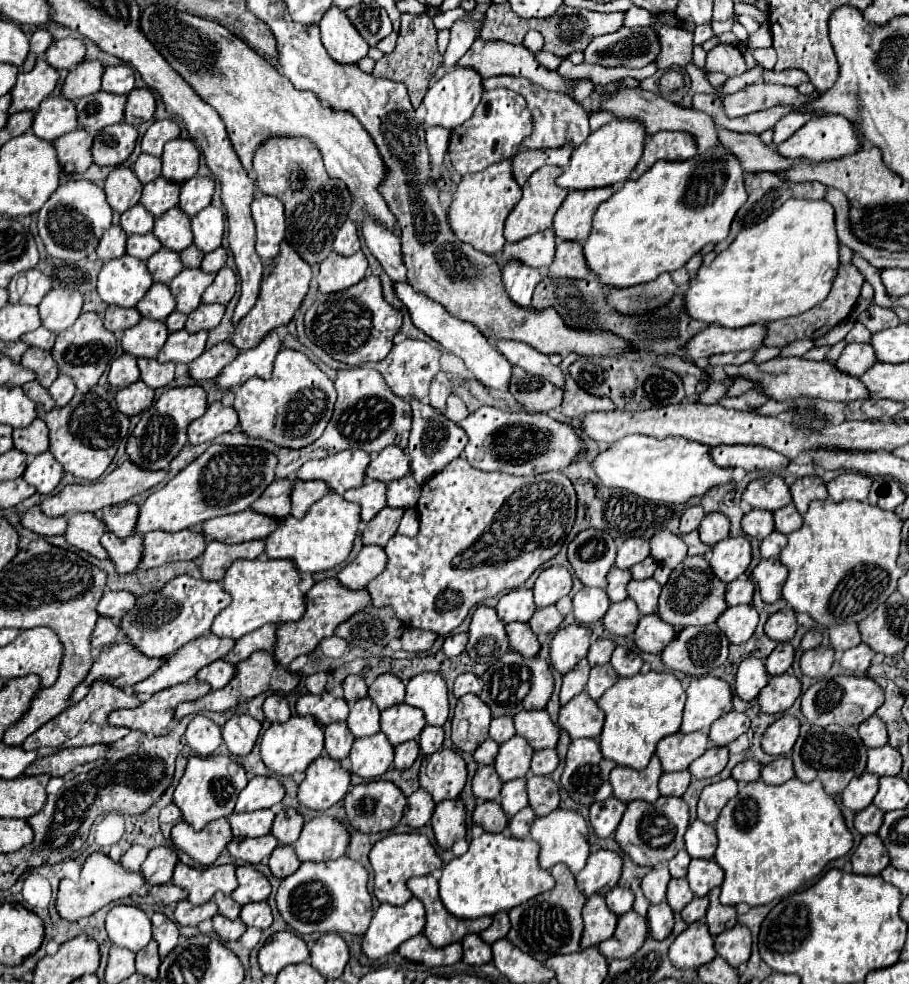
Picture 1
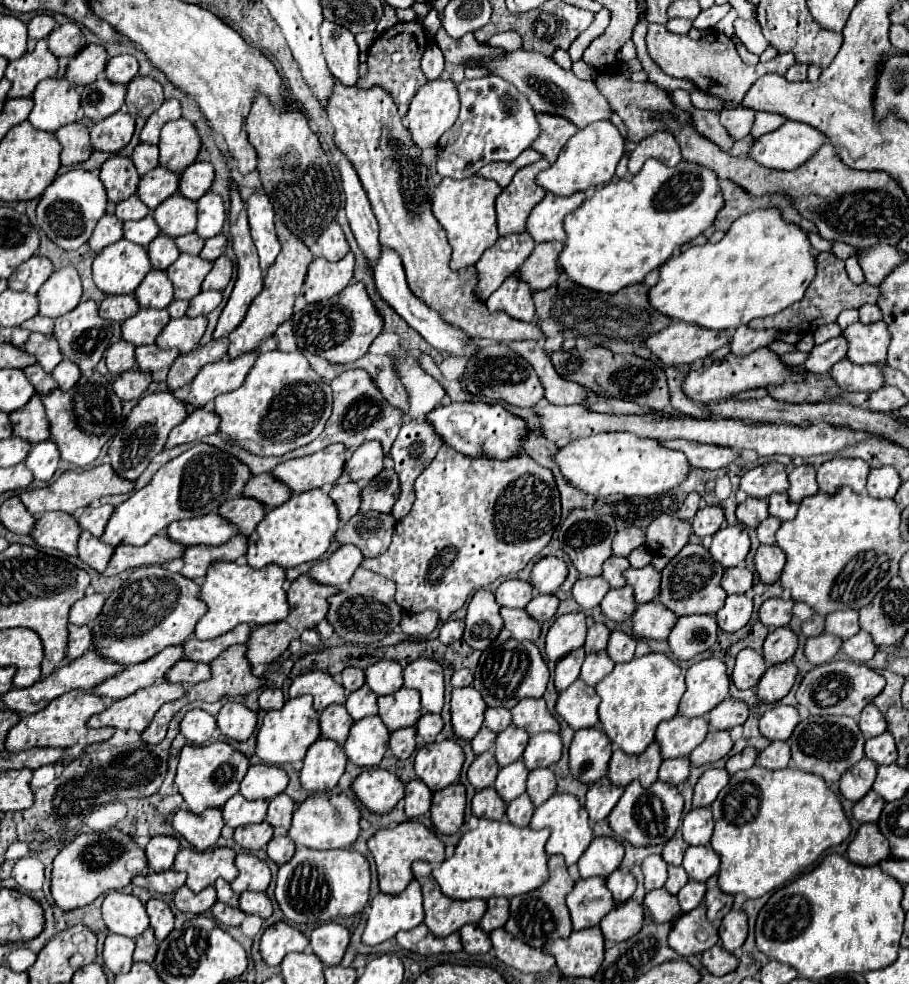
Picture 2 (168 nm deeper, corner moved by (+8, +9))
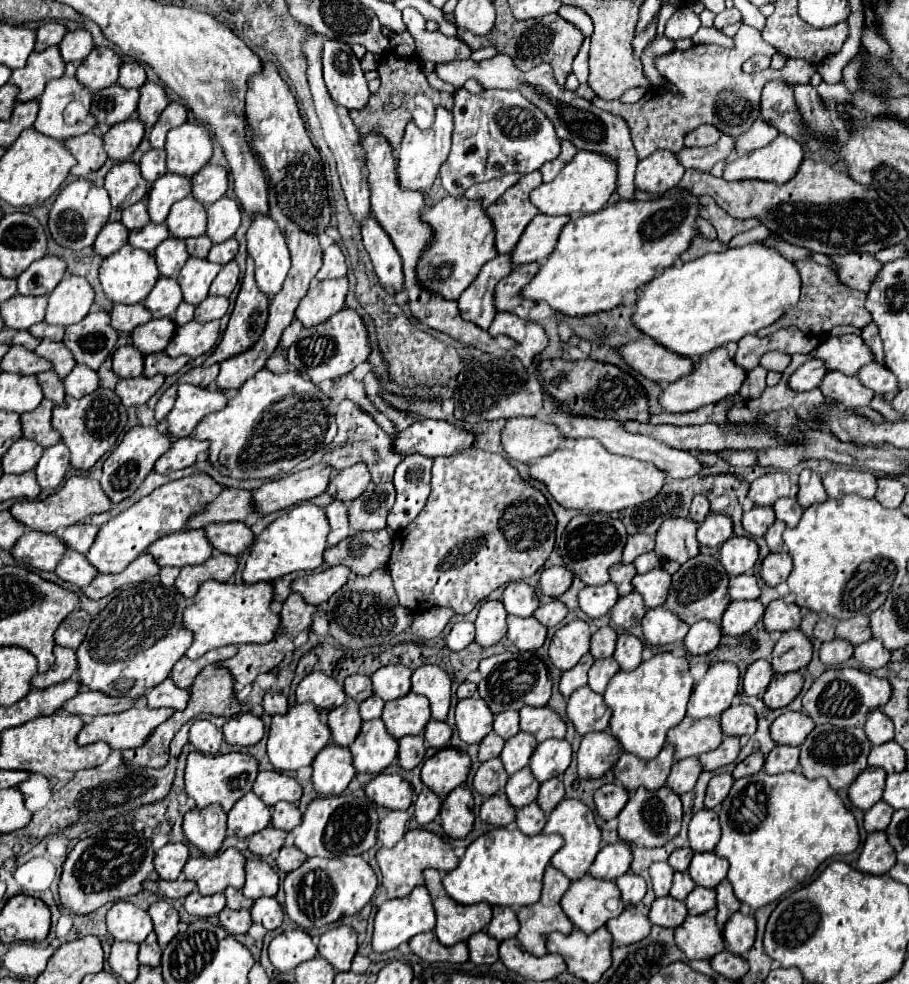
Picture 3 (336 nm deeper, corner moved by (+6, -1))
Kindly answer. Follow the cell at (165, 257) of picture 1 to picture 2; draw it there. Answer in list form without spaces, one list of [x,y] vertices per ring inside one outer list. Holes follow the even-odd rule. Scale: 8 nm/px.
[[[167,235],[155,237],[155,241],[149,243],[147,251],[151,257],[153,269],[161,269],[161,271],[165,271],[179,257],[179,249],[175,245],[175,239],[169,239]]]

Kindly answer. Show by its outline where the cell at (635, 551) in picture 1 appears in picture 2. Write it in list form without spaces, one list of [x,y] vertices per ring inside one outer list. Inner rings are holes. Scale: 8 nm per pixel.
[[[639,527],[621,529],[613,539],[613,555],[627,557],[633,549],[641,547],[643,543],[645,543],[645,529],[639,529]]]

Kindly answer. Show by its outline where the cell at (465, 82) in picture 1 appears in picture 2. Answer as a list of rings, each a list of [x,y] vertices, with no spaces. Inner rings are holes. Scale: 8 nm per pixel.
[[[429,81],[425,83],[415,97],[411,99],[409,111],[407,111],[407,129],[411,133],[413,143],[423,151],[423,149],[431,149],[437,147],[439,137],[453,127],[453,123],[457,121],[459,115],[459,93],[457,93],[457,85],[453,81]]]

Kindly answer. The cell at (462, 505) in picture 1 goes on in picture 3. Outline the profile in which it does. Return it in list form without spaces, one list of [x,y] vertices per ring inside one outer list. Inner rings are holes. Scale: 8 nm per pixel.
[[[471,449],[463,455],[435,459],[431,495],[409,527],[395,535],[391,559],[387,565],[399,605],[413,613],[431,607],[449,607],[457,615],[469,613],[497,587],[527,579],[545,565],[553,551],[555,525],[557,519],[549,507],[547,497],[529,481],[521,479],[519,471],[509,465],[505,457],[483,449]]]

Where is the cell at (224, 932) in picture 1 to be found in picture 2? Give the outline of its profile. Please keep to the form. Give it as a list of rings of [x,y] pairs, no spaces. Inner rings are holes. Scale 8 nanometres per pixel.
[[[219,901],[211,907],[211,913],[213,913],[213,919],[215,919],[217,923],[225,925],[225,927],[237,927],[237,925],[241,925],[243,919],[247,917],[241,909],[229,907],[229,905],[219,903]]]

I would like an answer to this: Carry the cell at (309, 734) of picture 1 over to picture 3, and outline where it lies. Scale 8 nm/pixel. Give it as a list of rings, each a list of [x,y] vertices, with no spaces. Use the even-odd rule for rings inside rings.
[[[301,703],[289,707],[287,715],[275,715],[267,735],[267,757],[275,771],[297,771],[299,767],[311,765],[315,755],[329,743],[331,733],[323,723],[321,713],[315,711],[313,703]]]

